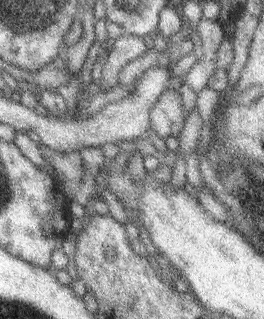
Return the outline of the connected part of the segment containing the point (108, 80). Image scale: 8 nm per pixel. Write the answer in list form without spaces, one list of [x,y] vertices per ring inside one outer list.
[[[122,32],[114,39],[113,45],[107,49],[107,54],[100,72],[100,88],[102,92],[108,91],[118,85],[118,72],[130,60],[137,58],[147,50],[143,39]]]

